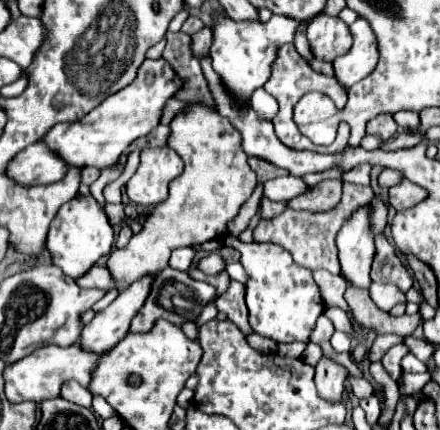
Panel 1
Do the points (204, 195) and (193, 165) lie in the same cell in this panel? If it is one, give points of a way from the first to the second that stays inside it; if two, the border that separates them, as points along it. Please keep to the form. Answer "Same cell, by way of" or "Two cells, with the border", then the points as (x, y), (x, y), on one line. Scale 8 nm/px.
Same cell, by way of (204, 179)

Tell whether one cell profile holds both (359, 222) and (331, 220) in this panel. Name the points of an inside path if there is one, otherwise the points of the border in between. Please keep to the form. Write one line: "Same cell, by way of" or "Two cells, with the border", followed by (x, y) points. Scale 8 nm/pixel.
Two cells, with the border (341, 274), (338, 248), (336, 247), (337, 234), (344, 221), (356, 209), (359, 209), (362, 205), (370, 204)

